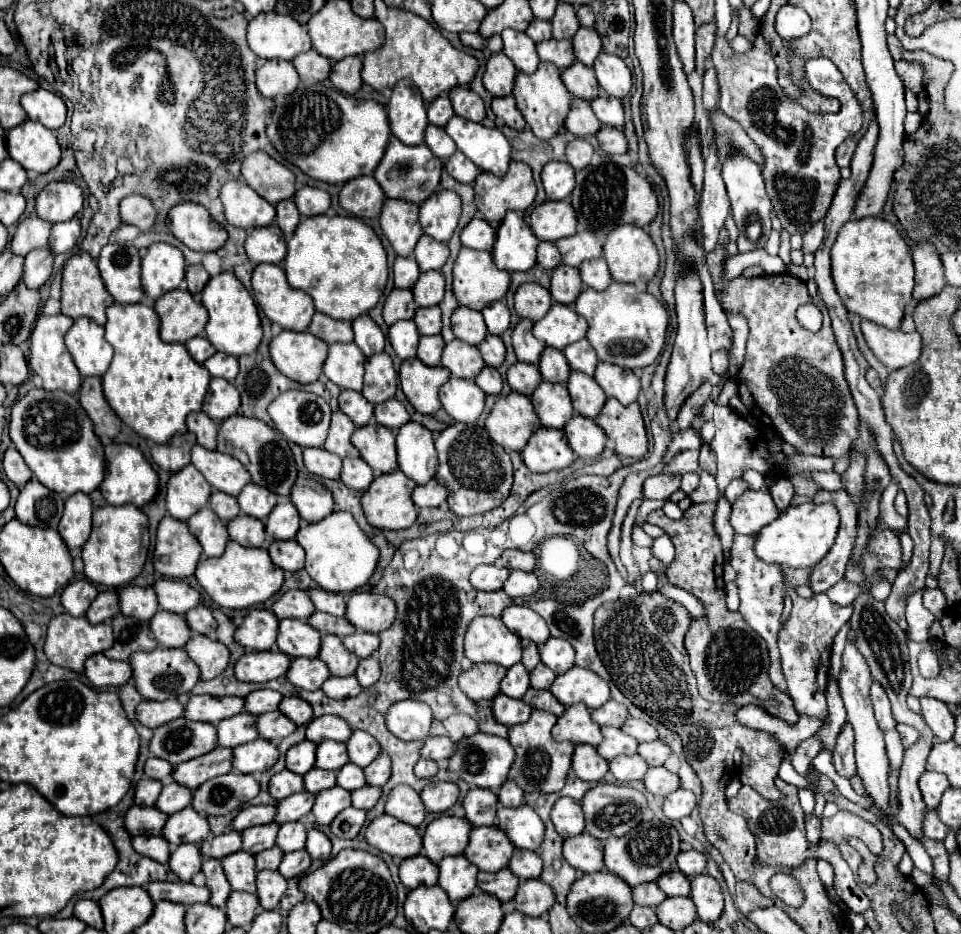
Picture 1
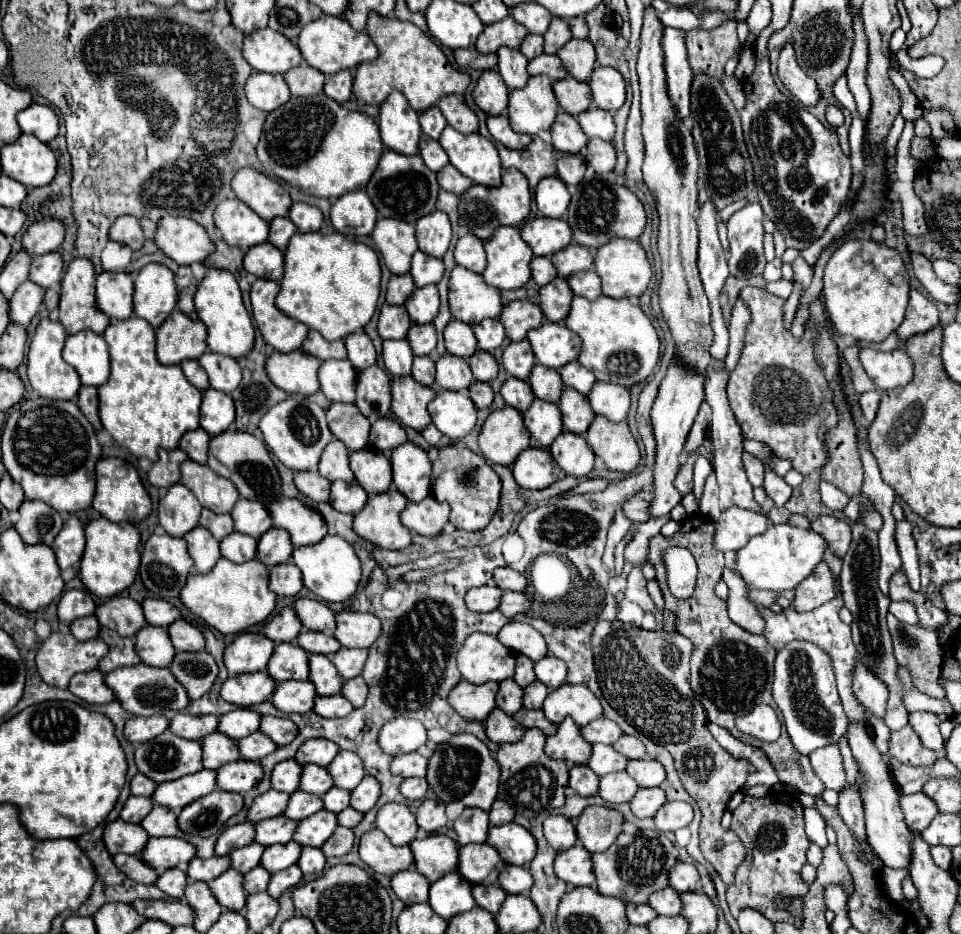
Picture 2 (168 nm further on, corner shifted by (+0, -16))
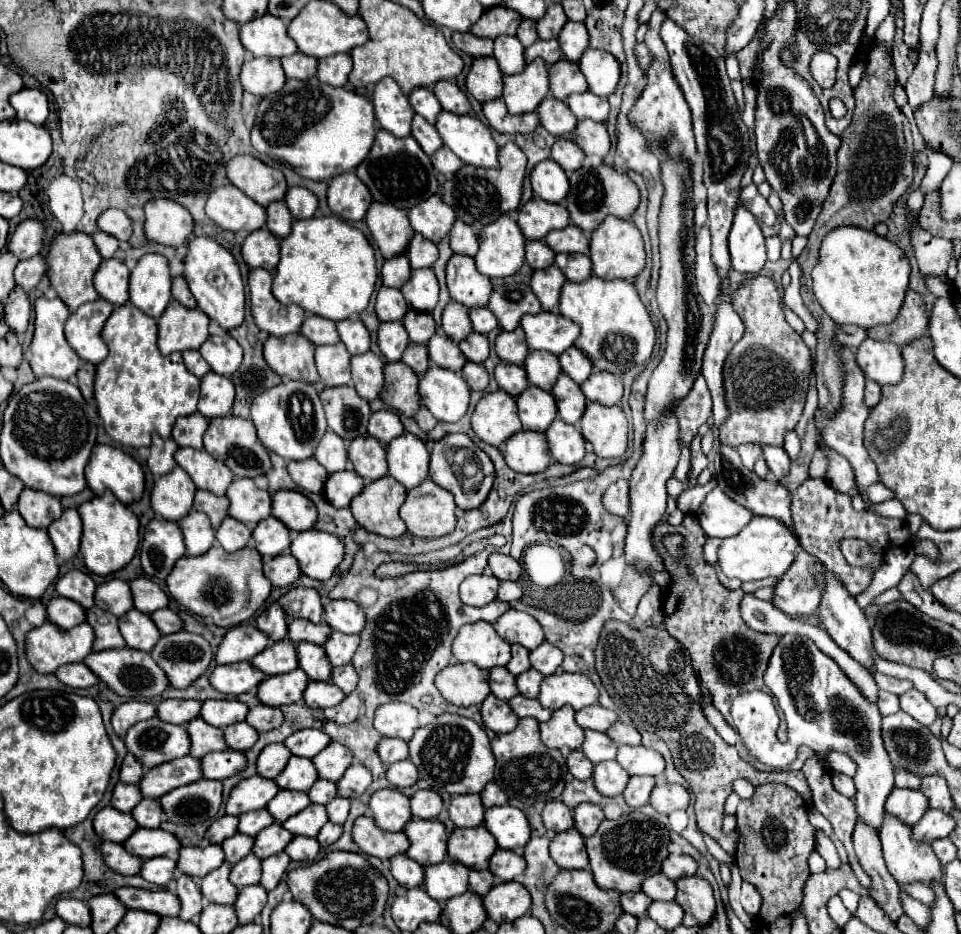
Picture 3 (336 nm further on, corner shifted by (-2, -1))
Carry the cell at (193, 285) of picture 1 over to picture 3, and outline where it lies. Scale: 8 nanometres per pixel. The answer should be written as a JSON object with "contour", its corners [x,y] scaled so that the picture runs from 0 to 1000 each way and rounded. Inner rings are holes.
{"contour":[[[180,297],[178,312],[180,312],[180,318],[182,318],[188,327],[203,331],[203,320],[199,318],[199,312],[195,309],[195,303],[193,303],[193,299],[190,299],[190,297]]]}

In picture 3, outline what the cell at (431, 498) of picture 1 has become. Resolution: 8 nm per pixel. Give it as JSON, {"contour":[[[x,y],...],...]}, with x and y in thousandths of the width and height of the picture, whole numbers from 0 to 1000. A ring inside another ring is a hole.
{"contour":[[[442,513],[432,524],[426,524],[415,551],[430,575],[455,577],[473,569],[473,545],[471,530],[448,513]]]}

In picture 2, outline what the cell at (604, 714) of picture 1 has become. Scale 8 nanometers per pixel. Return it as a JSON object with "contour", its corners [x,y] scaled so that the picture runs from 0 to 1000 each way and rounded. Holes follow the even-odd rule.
{"contour":[[[621,769],[617,773],[613,773],[609,779],[605,779],[605,786],[611,794],[619,797],[619,794],[625,794],[625,797],[640,797],[648,784],[644,779],[644,775],[640,775],[638,771],[634,769]]]}

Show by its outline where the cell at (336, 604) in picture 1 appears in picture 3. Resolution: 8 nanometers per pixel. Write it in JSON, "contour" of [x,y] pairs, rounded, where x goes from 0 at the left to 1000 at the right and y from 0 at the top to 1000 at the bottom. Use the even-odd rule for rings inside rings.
{"contour":[[[305,628],[297,637],[292,637],[288,646],[297,652],[299,663],[313,661],[328,669],[332,669],[336,665],[336,646],[328,631]]]}

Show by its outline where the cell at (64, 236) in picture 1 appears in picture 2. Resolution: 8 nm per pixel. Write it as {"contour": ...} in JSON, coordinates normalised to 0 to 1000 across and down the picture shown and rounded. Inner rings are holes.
{"contour":[[[57,268],[57,270],[49,270],[47,274],[36,274],[34,276],[30,300],[36,302],[36,304],[43,304],[45,308],[51,308],[57,302],[61,302],[63,291],[66,291],[66,276]]]}

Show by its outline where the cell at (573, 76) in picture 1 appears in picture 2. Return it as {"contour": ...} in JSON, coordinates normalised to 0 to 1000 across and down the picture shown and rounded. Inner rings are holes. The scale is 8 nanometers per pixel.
{"contour":[[[590,81],[588,86],[575,88],[575,99],[582,107],[584,118],[594,122],[594,124],[602,124],[605,120],[609,120],[617,113],[613,90],[602,88],[596,81]]]}

